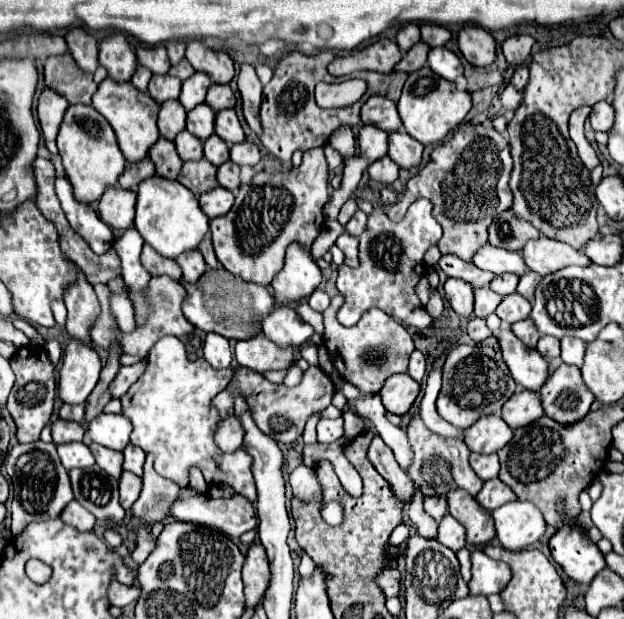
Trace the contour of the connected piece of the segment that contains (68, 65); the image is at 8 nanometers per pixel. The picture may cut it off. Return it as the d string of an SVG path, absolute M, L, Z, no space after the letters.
M70 54L52 56L44 64L44 80L50 90L64 96L70 104L90 104L96 92L92 74L80 70Z

